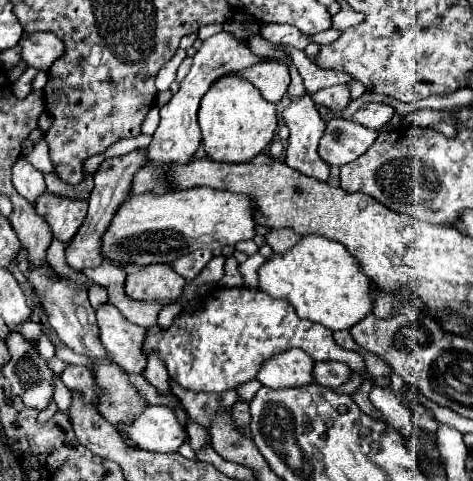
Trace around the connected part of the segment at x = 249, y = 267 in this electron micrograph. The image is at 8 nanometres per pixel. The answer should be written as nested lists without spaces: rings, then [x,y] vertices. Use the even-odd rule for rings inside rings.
[[[257,252],[253,256],[249,256],[243,264],[239,264],[239,274],[245,280],[245,286],[249,288],[257,288],[257,268],[265,262],[265,258]]]

